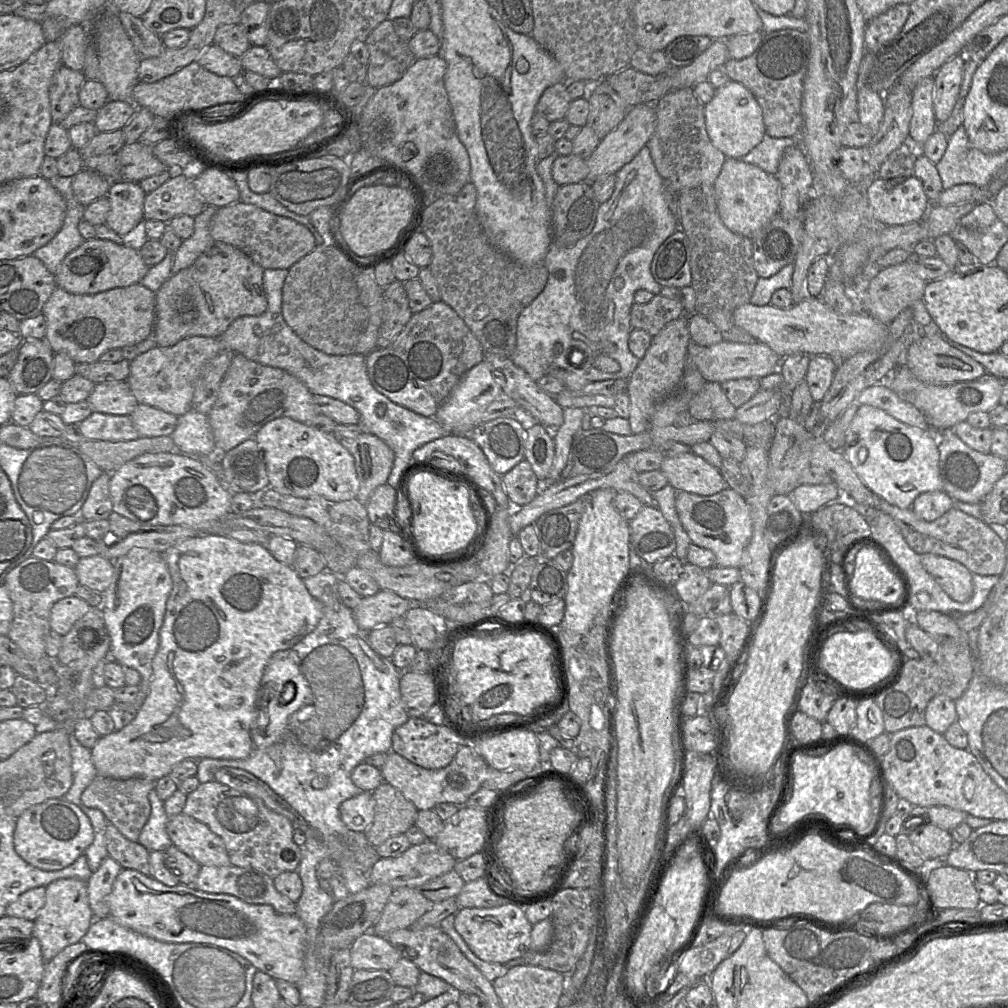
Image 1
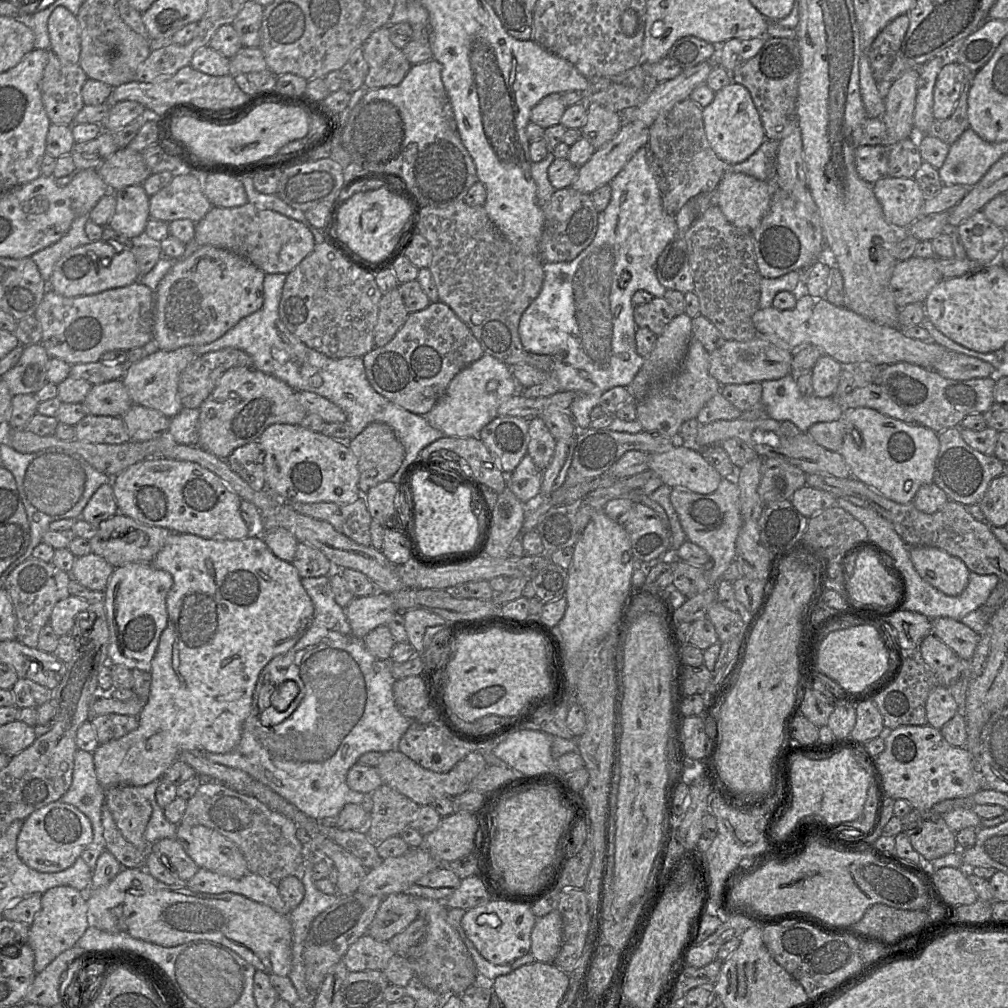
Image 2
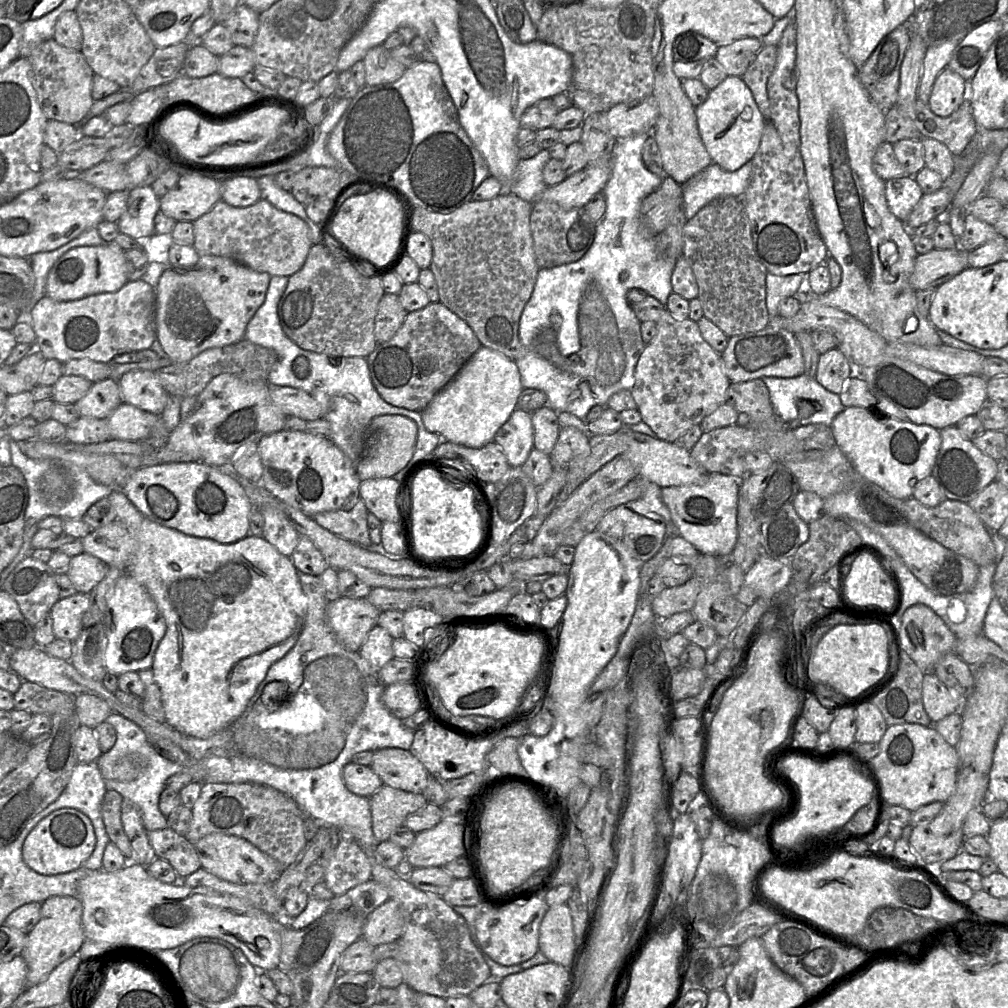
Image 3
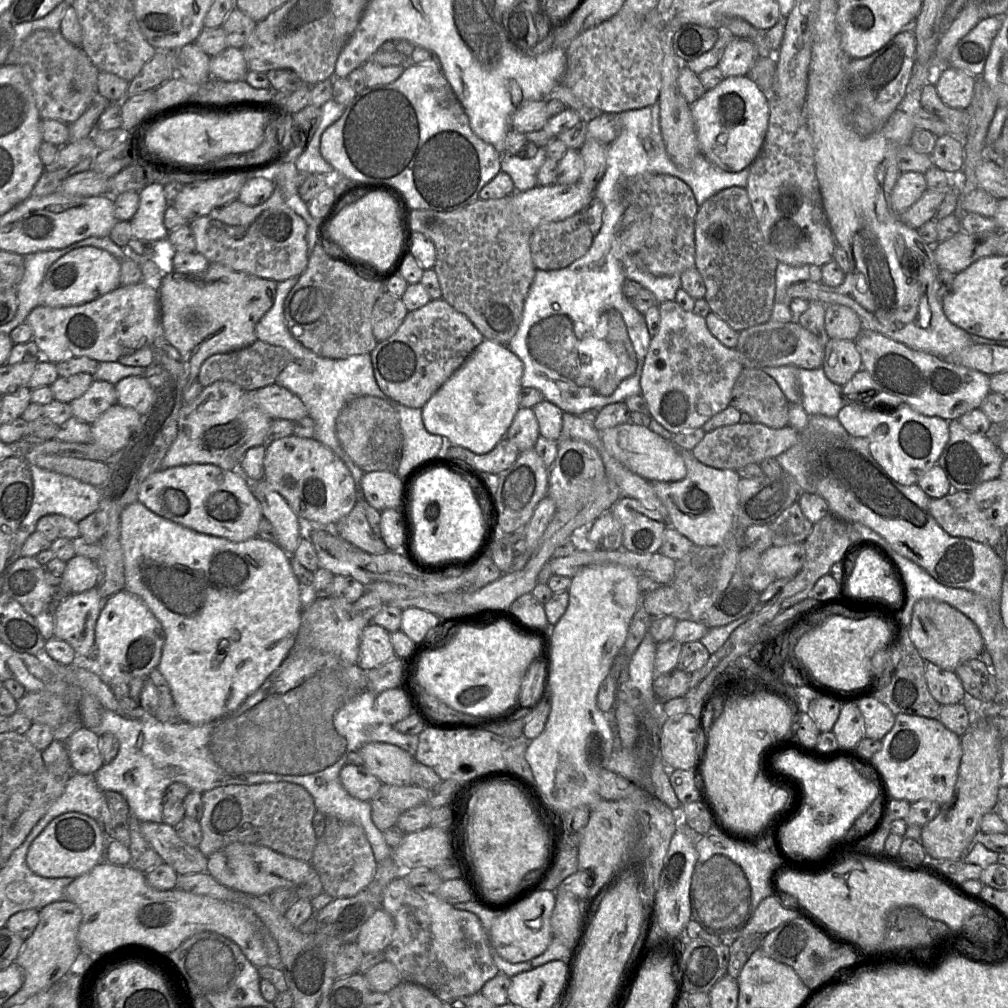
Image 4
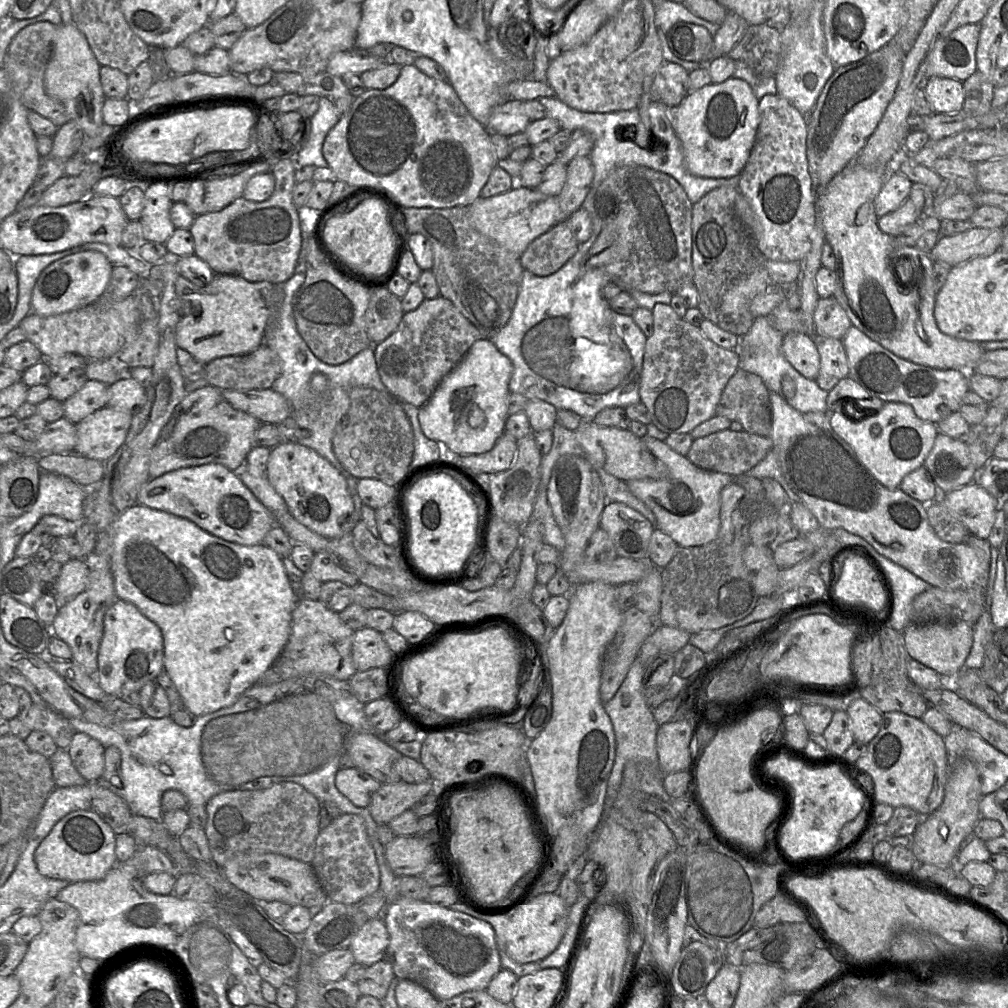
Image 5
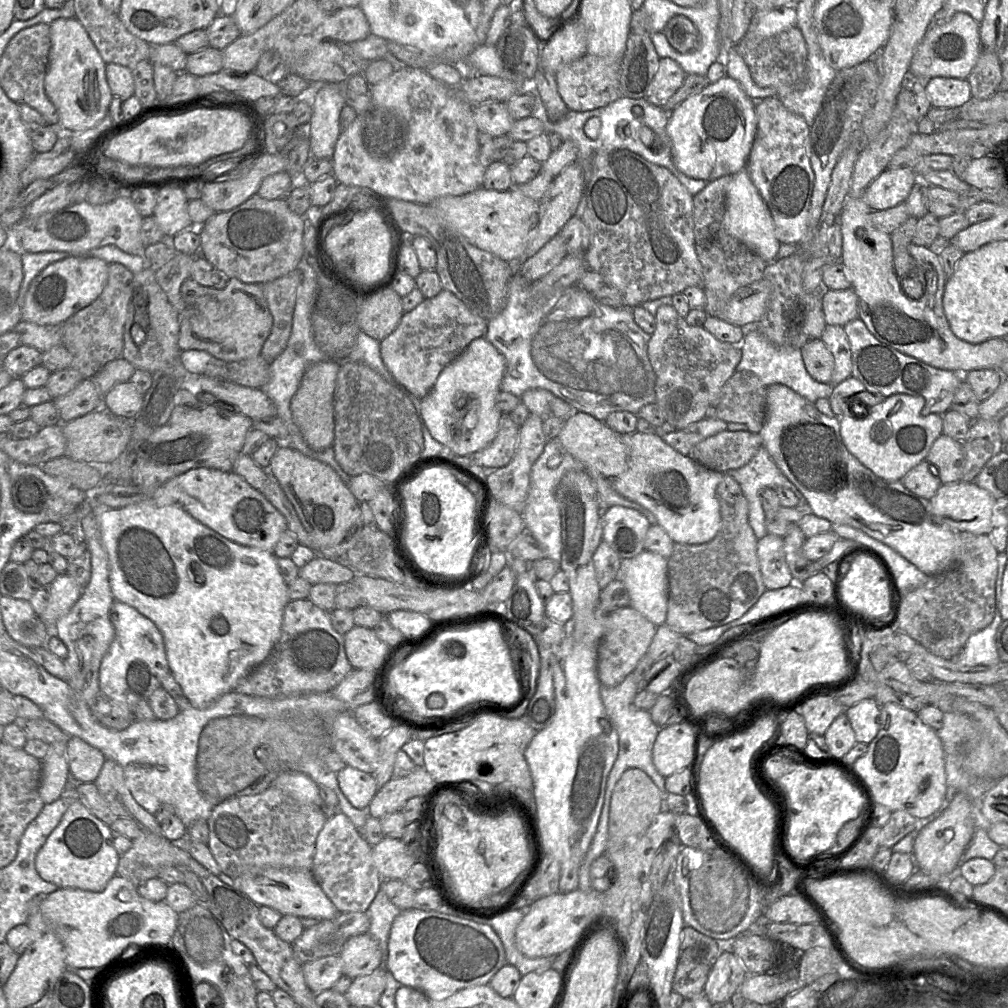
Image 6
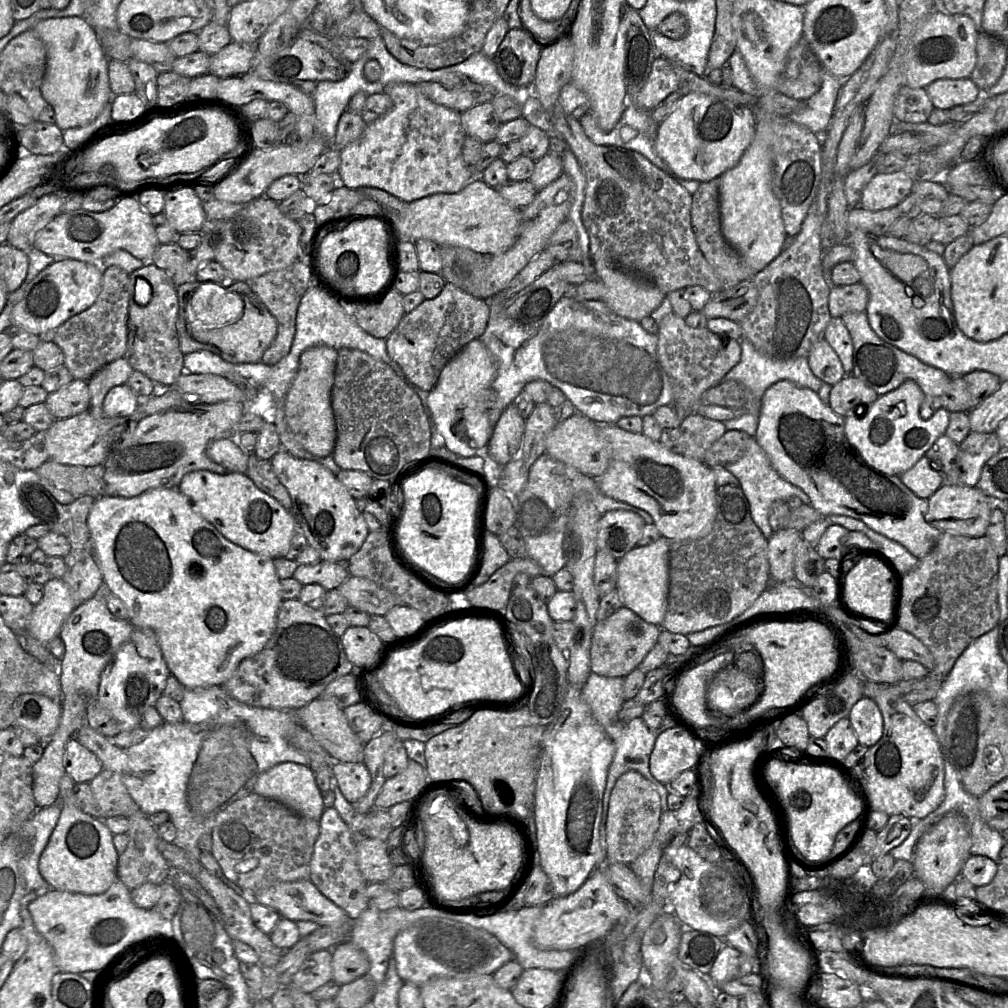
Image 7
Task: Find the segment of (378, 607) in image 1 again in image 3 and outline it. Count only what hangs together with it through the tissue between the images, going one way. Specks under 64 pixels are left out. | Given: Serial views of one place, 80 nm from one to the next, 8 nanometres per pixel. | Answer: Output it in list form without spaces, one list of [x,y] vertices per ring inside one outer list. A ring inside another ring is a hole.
[[[341,597],[329,602],[328,622],[343,646],[359,651],[369,632],[378,625],[381,611],[367,598]]]

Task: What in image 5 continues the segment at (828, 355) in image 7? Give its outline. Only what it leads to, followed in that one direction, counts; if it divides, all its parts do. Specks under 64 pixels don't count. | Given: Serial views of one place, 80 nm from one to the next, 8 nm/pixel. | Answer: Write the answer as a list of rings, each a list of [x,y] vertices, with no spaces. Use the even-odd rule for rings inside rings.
[[[789,333],[784,336],[782,353],[803,376],[815,380],[820,369],[820,355],[814,335]]]

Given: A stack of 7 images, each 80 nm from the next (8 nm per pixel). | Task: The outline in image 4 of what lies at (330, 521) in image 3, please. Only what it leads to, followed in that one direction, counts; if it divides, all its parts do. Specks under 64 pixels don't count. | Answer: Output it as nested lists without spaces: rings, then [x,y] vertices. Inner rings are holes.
[[[359,500],[353,510],[332,528],[345,541],[369,554],[385,554],[390,550],[382,538],[375,536],[371,530],[364,501]]]

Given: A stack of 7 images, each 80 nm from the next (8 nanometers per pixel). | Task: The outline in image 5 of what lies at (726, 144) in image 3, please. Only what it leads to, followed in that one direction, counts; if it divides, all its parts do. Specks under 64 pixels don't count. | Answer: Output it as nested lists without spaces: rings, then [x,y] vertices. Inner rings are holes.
[[[731,77],[721,83],[711,83],[688,93],[682,102],[671,109],[671,125],[679,139],[688,171],[704,178],[729,178],[740,175],[753,148],[760,122],[759,99],[744,80]]]

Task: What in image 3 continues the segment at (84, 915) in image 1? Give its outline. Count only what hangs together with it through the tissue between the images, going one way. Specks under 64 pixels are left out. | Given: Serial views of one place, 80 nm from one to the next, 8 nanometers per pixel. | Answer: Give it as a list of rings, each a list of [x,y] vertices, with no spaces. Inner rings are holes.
[[[51,896],[41,903],[40,918],[27,933],[26,945],[20,954],[27,964],[26,987],[40,983],[56,966],[77,953],[84,941],[82,912],[77,896]]]

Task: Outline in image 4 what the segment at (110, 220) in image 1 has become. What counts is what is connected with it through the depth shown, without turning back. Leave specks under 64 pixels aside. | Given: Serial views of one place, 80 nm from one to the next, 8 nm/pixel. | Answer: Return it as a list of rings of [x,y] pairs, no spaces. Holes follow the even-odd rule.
[[[151,183],[138,193],[139,206],[129,221],[133,237],[151,241],[167,238],[169,231],[163,219],[169,203],[164,195],[164,185]]]

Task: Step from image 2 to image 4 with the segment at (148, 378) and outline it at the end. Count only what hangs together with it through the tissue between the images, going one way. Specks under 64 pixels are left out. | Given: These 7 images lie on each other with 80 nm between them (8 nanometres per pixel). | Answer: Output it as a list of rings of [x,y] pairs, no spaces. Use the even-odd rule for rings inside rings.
[[[127,376],[115,384],[117,403],[135,409],[139,414],[146,413],[155,401],[155,388],[144,376]]]

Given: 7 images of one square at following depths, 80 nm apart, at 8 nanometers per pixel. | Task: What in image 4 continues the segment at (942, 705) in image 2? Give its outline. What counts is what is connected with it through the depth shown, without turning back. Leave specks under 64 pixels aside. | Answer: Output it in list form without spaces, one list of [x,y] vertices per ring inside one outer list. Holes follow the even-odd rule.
[[[926,661],[925,678],[930,693],[940,705],[962,702],[965,691],[954,671],[943,669]]]

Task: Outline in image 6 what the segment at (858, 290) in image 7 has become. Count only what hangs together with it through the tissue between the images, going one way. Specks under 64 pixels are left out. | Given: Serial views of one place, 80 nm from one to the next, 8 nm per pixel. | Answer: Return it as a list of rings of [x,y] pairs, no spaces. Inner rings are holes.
[[[852,287],[845,290],[824,290],[823,312],[826,325],[846,325],[858,317],[858,297]]]

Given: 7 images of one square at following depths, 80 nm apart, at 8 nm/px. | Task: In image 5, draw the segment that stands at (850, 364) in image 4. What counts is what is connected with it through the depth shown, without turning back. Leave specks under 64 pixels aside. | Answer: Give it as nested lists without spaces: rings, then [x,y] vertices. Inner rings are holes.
[[[815,336],[820,355],[820,369],[815,381],[826,391],[832,390],[849,374],[848,358],[842,339]]]

